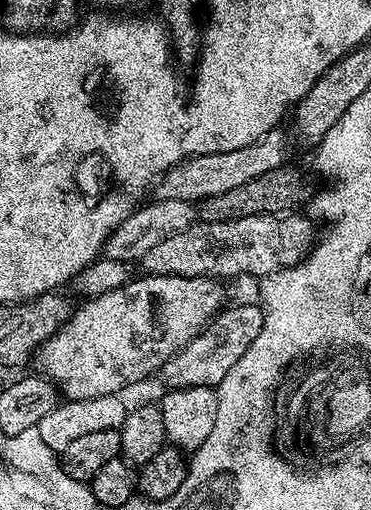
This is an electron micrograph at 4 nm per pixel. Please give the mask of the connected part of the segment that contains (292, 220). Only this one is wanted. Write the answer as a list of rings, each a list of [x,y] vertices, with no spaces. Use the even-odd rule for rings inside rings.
[[[300,213],[242,217],[226,222],[197,221],[190,229],[154,245],[149,253],[143,255],[140,266],[145,274],[156,276],[206,276],[224,281],[252,275],[254,279],[261,279],[307,258],[318,237],[314,226],[315,222],[309,216],[302,217]]]

